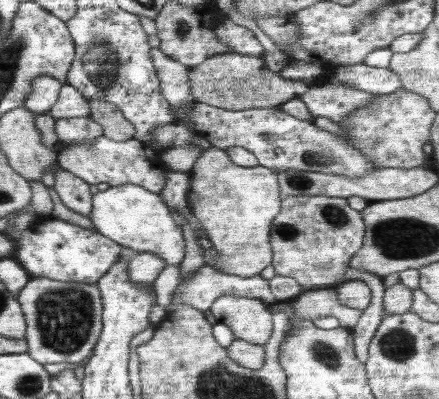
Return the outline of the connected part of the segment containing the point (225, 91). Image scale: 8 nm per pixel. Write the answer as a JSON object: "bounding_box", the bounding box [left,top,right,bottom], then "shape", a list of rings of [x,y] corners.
{"bounding_box":[188,51,311,109],"shape":[[[235,51],[218,53],[203,63],[190,68],[188,75],[191,89],[203,91],[203,99],[217,99],[227,103],[227,109],[279,107],[285,100],[299,98],[311,89],[306,79],[289,80],[268,70],[263,57],[246,56]]]}

